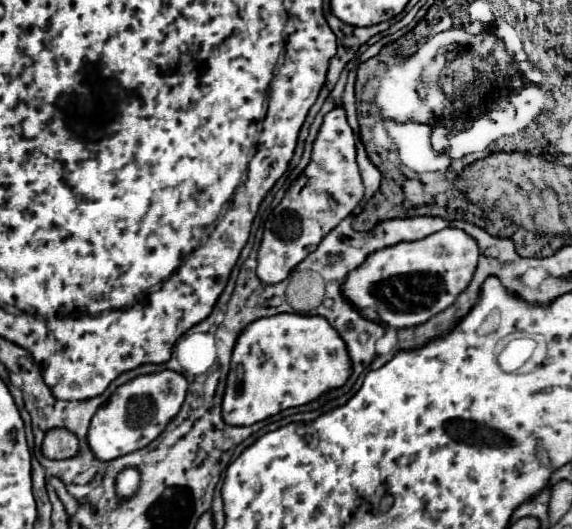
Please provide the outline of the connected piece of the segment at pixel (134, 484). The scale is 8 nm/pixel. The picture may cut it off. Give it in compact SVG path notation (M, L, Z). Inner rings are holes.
M126 467L116 475L116 495L118 501L128 501L130 497L134 497L134 493L140 487L140 471L134 467Z

